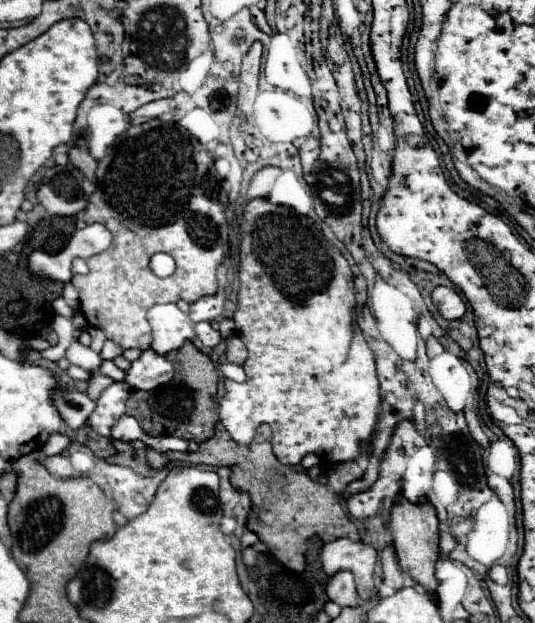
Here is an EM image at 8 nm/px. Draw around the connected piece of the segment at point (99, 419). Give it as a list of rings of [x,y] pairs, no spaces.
[[[115,381],[101,393],[101,397],[97,401],[97,409],[89,417],[89,425],[93,427],[95,433],[109,437],[111,427],[119,419],[119,405],[125,405],[129,393],[131,393],[131,389],[125,381]]]

